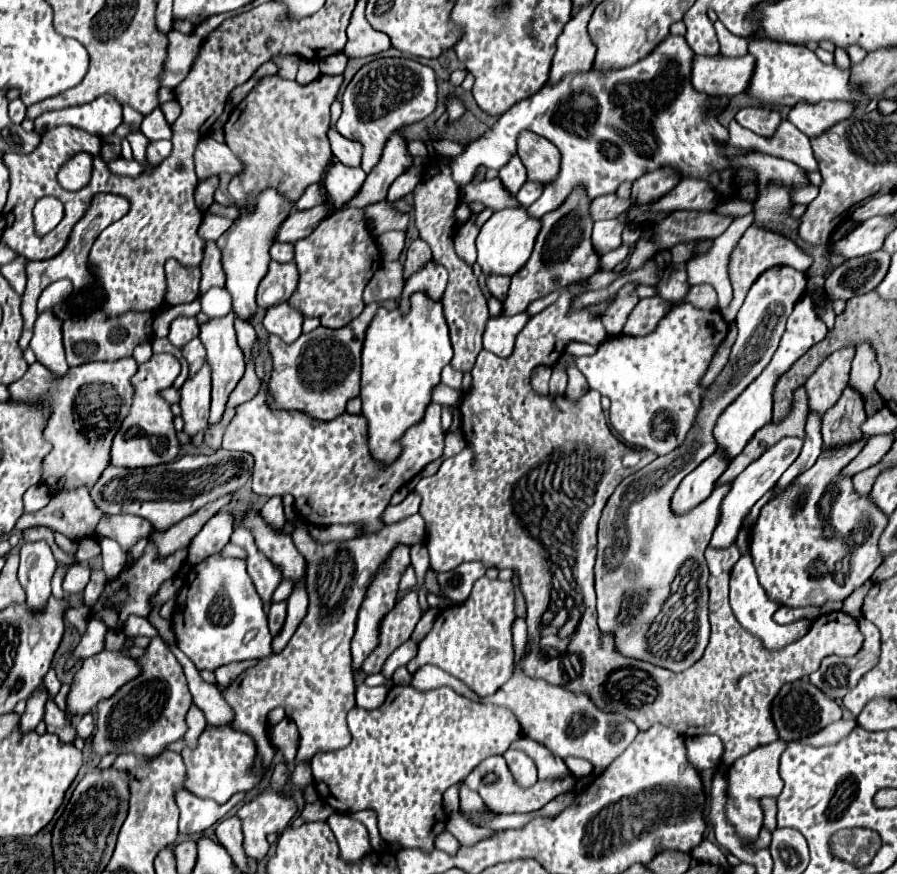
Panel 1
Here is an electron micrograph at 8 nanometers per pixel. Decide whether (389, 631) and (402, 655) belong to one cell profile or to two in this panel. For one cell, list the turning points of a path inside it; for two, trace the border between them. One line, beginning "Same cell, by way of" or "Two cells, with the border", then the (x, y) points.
Two cells, with the border (381, 673), (386, 659), (398, 647), (401, 647), (406, 641), (411, 639)

